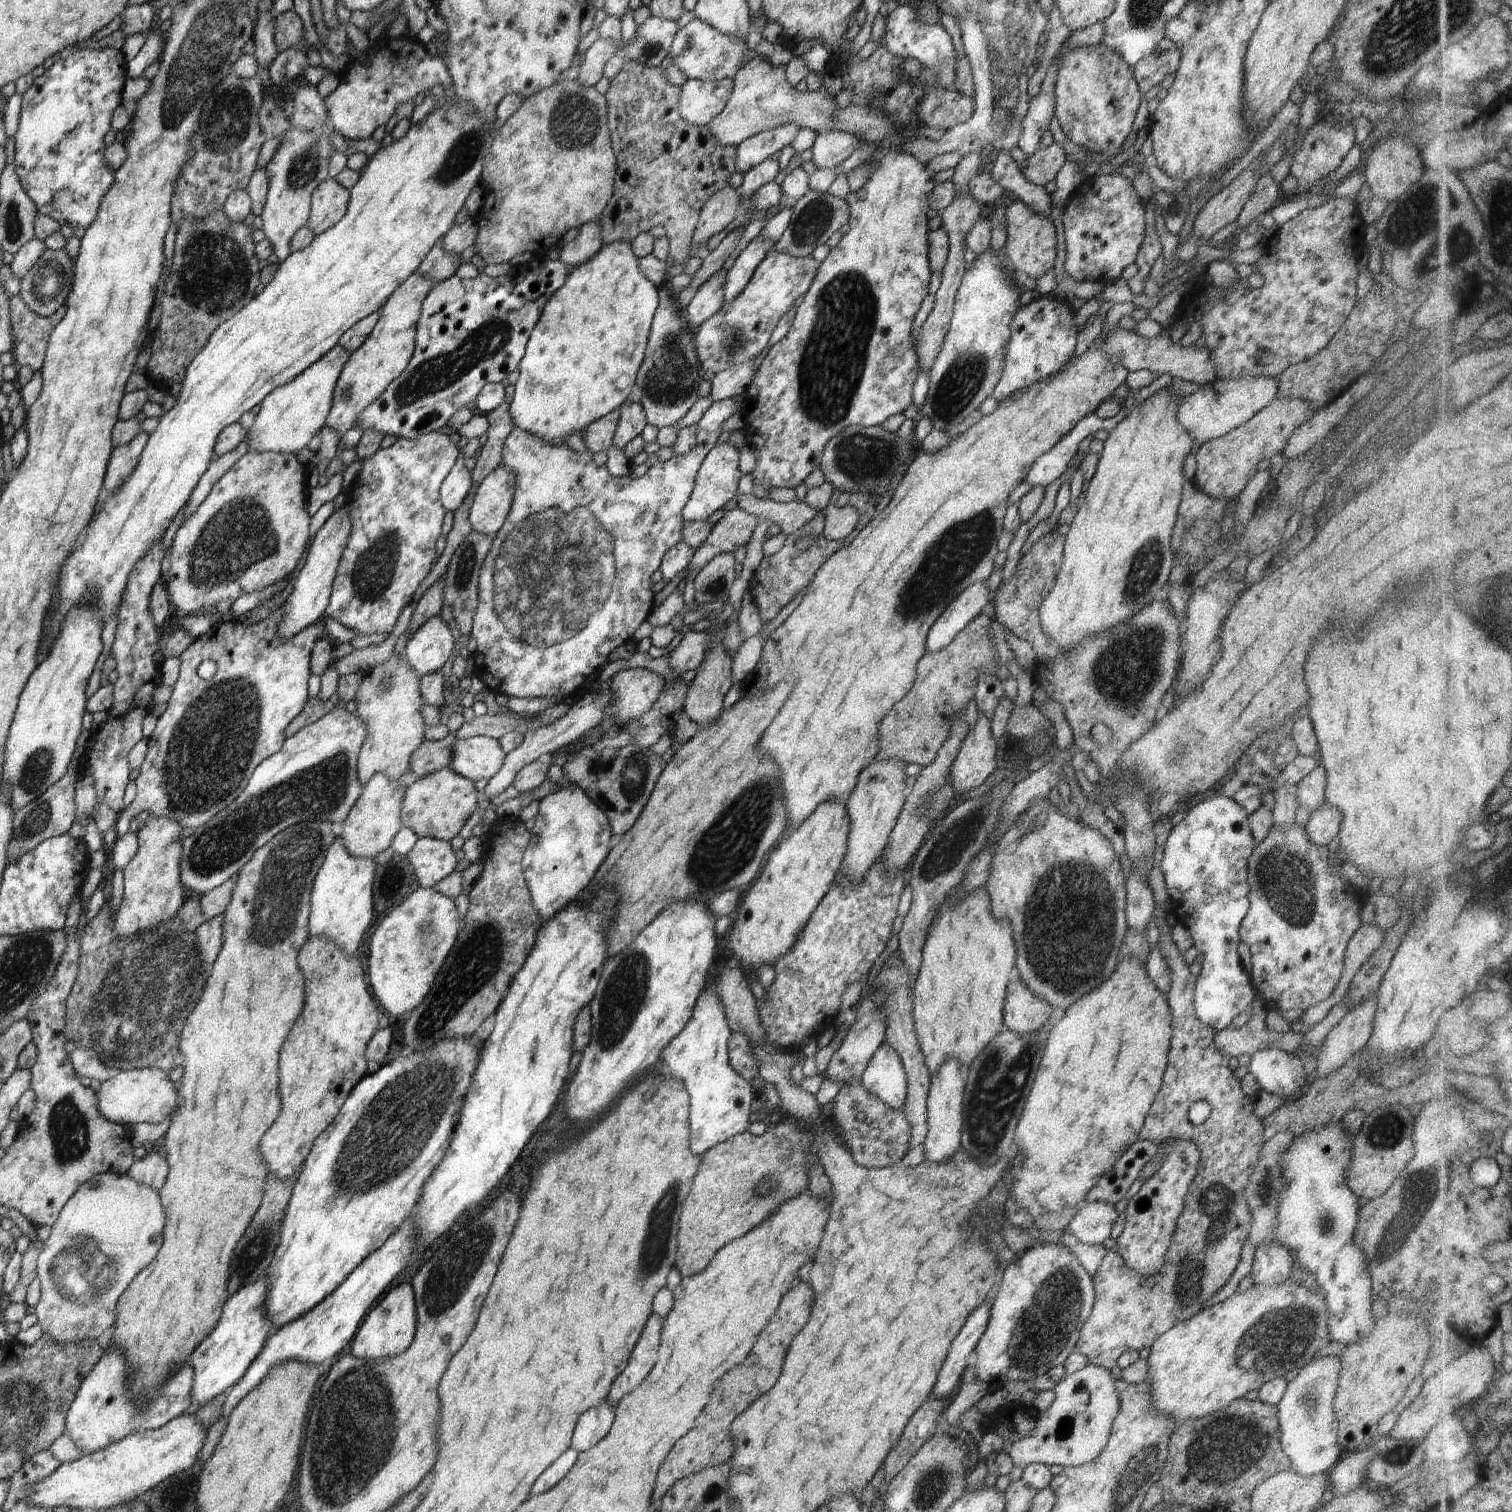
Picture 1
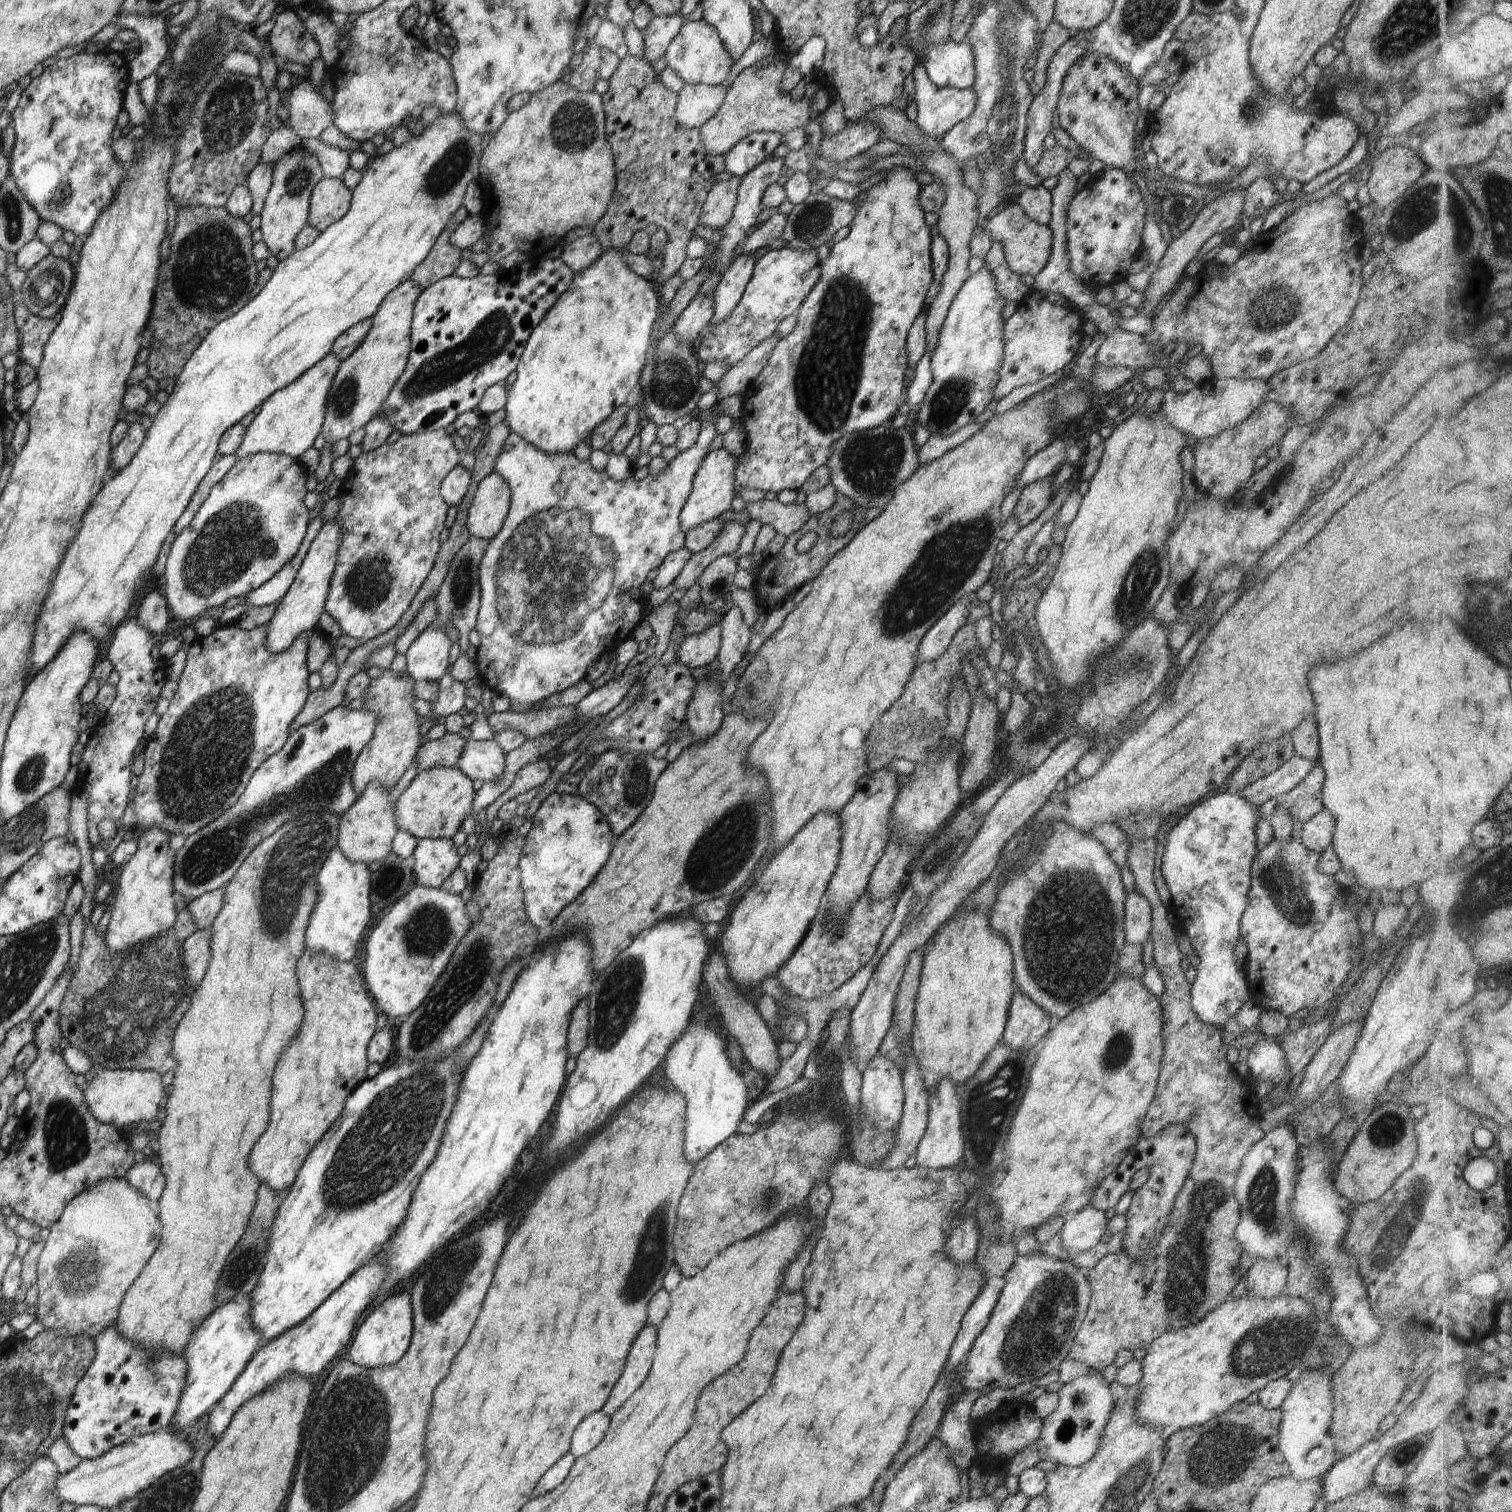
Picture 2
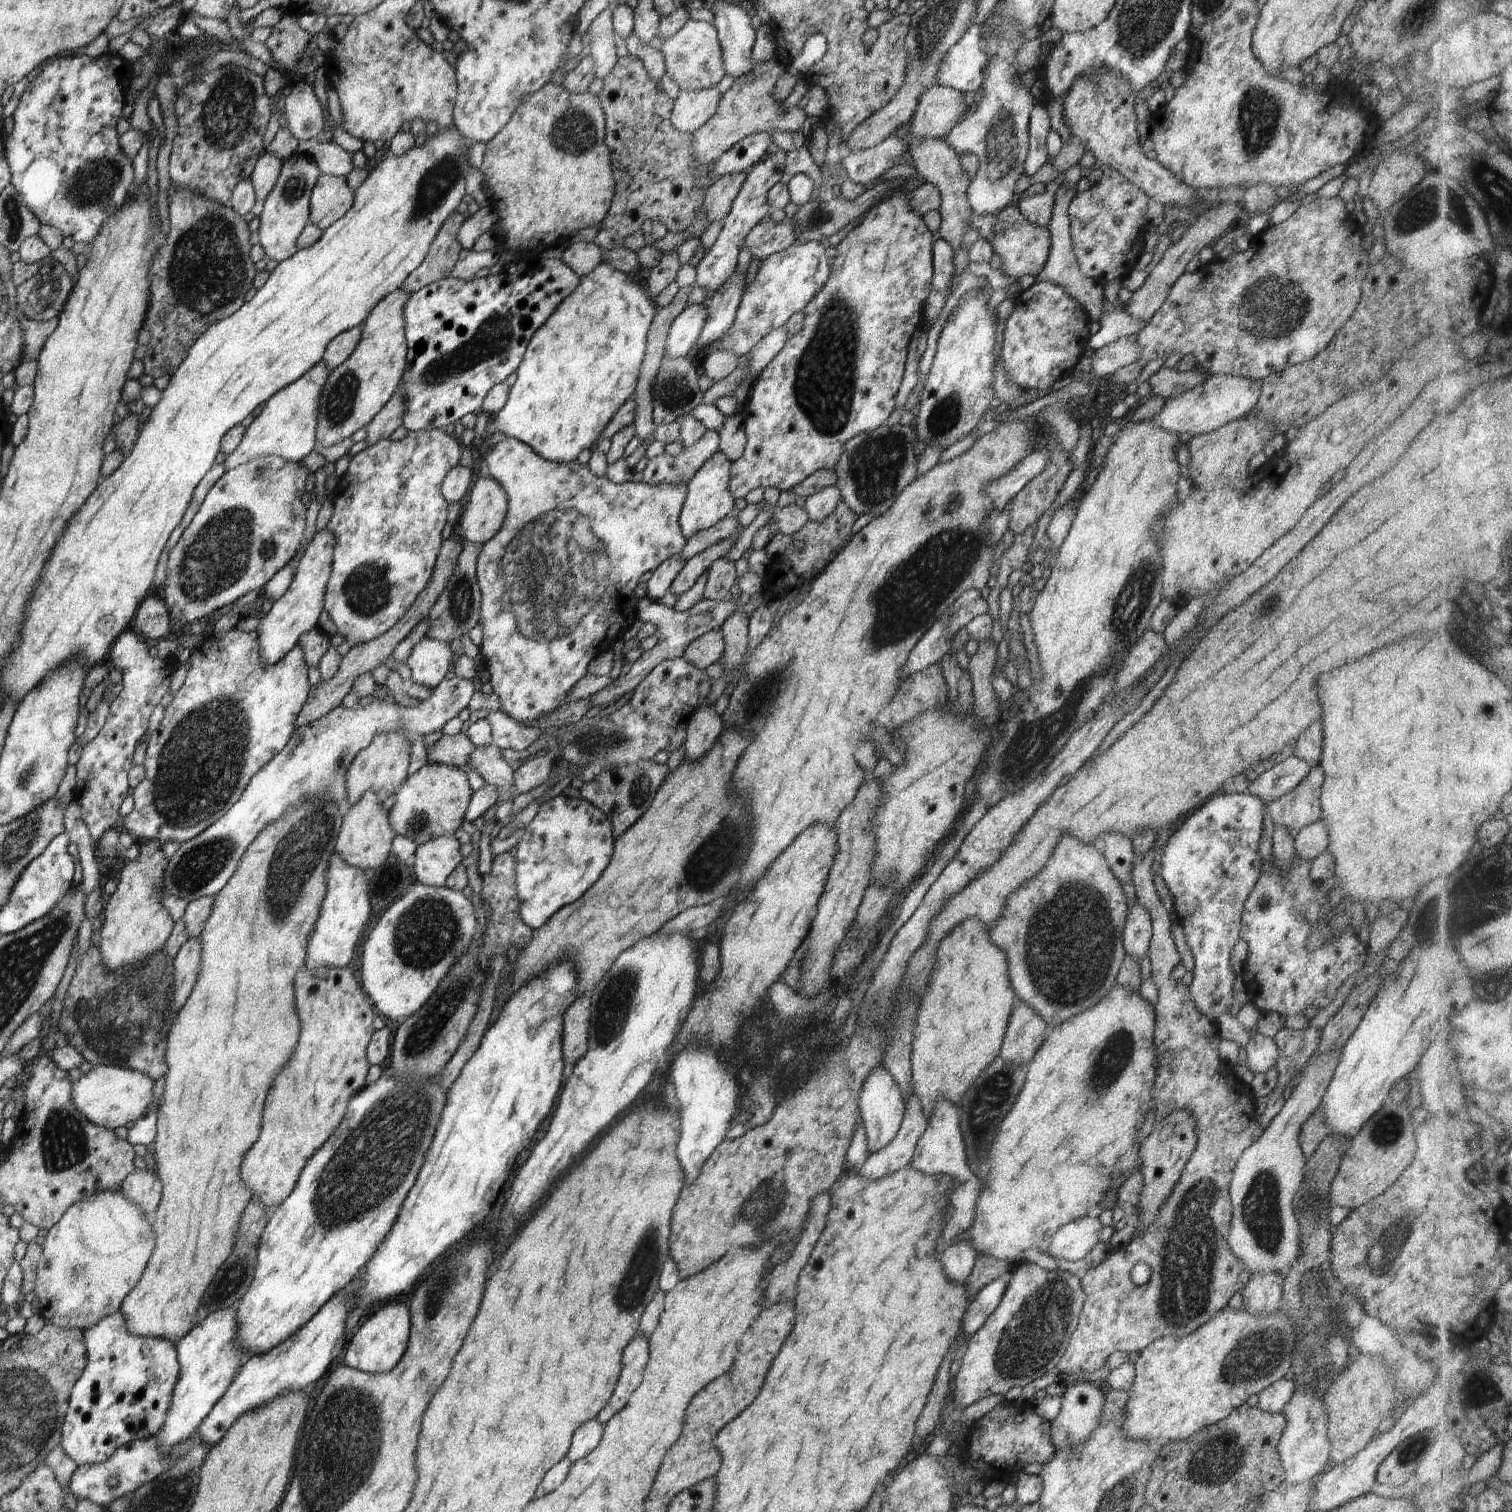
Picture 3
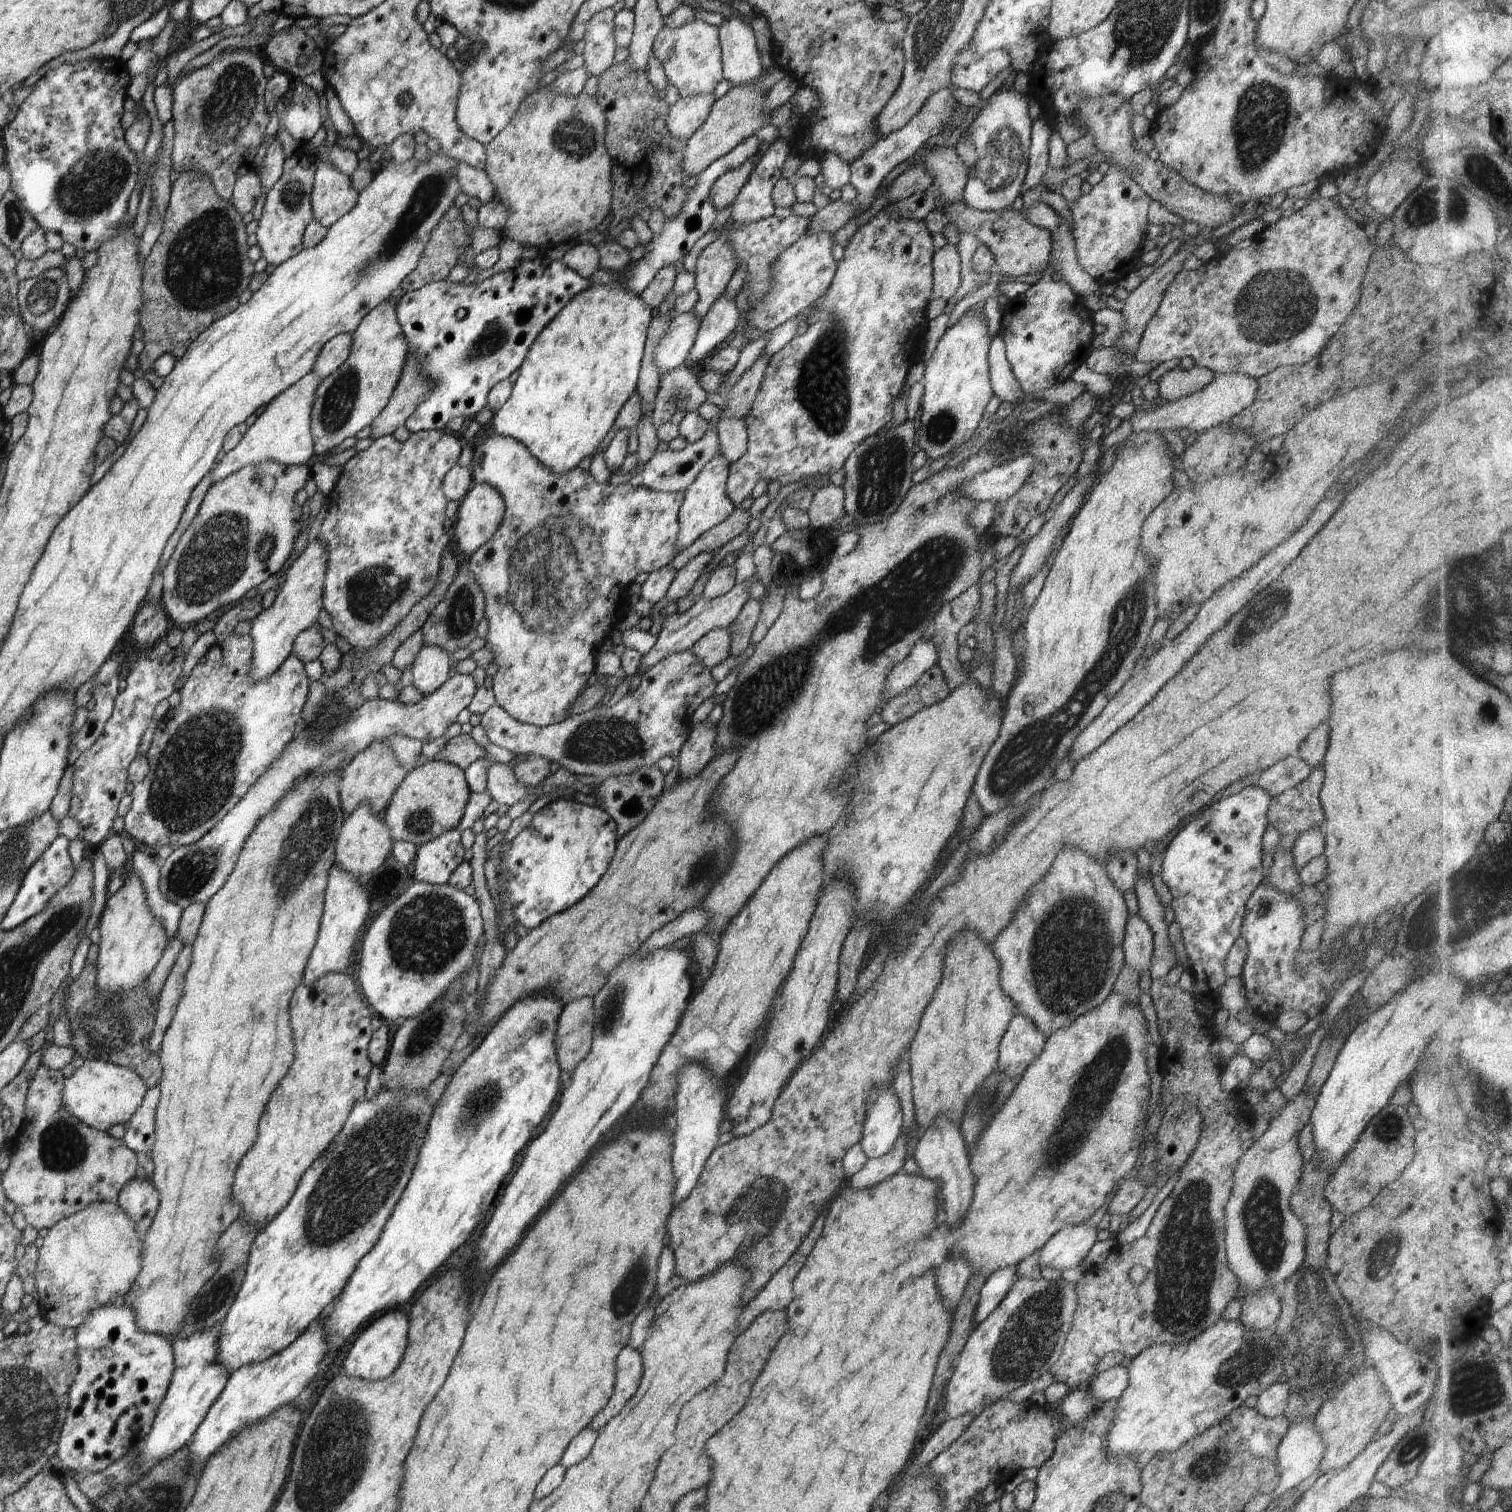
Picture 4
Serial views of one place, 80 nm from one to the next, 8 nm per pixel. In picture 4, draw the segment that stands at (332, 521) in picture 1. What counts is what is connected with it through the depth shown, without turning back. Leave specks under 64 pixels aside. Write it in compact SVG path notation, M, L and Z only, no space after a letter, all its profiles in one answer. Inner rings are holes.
M320 539L312 540L284 574L285 581L277 592L274 603L251 620L250 634L253 638L253 657L249 670L251 681L258 682L274 674L293 652L293 644L298 634L316 624L318 614L323 608L323 582L327 575L327 564L325 546Z

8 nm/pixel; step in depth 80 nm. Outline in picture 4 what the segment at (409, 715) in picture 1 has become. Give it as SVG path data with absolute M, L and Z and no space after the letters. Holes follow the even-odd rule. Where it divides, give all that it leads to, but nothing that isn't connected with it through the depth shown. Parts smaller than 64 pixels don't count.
M373 740L340 770L338 787L344 814L350 814L362 801L368 801L371 809L378 814L383 808L387 808L392 795L407 774L407 770L395 757L391 744L388 741Z

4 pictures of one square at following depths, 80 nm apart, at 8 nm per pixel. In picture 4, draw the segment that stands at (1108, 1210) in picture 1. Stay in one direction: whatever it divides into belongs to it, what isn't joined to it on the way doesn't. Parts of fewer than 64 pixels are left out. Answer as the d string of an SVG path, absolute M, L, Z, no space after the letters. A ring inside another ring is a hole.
M1089 1222L1065 1226L1041 1248L1039 1264L1061 1270L1078 1267L1096 1242L1096 1227Z

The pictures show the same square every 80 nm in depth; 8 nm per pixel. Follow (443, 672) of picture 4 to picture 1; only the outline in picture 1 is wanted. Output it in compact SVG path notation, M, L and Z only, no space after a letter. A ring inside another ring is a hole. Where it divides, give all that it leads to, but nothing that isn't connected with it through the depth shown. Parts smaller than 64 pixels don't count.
M434 616L426 620L416 630L416 634L412 634L403 652L408 664L421 678L448 667L454 649L454 638L449 626L446 626L441 616Z

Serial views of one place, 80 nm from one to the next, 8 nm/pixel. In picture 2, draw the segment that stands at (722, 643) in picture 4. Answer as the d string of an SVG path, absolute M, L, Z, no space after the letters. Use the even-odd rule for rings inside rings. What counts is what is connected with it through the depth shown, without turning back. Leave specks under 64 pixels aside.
M716 625L700 634L685 636L676 652L676 661L690 670L710 665L717 659L720 646L721 630L720 625Z

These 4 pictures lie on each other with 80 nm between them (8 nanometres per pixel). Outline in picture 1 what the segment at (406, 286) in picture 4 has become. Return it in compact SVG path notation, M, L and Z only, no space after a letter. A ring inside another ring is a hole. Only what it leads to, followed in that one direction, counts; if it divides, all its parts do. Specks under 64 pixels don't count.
M437 243L418 266L416 274L428 276L436 285L455 275L461 264L460 255L446 252L440 243Z

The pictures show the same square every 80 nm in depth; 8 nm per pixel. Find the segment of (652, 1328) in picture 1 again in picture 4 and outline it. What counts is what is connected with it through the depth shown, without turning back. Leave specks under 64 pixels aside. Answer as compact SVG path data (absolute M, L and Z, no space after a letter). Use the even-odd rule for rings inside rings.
M628 1346L618 1354L616 1360L616 1390L606 1408L592 1420L590 1428L594 1430L604 1428L610 1422L610 1418L614 1418L624 1408L624 1404L636 1394L640 1380L642 1380L642 1356L638 1350Z

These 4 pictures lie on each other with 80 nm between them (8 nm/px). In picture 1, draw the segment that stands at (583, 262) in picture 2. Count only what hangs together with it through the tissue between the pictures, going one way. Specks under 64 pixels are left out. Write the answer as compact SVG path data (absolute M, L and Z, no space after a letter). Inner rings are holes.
M600 221L586 222L582 228L579 229L580 234L572 242L568 242L562 252L560 252L560 261L572 268L584 264L586 260L594 258L600 250L602 250L603 242L600 236Z

